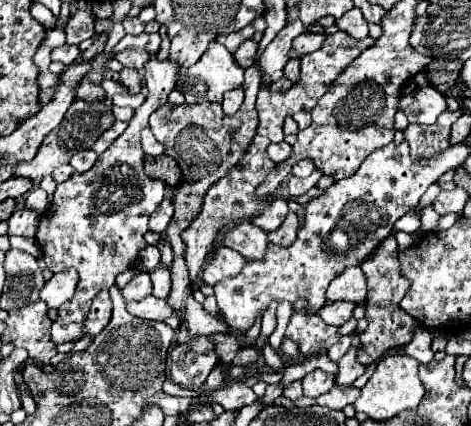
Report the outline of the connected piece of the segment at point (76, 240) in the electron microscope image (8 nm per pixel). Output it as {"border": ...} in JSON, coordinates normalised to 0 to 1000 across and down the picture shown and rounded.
{"border":[[[327,124],[314,148],[306,148],[301,181],[314,204],[314,228],[306,246],[289,256],[272,303],[208,369],[195,401],[157,406],[123,434],[106,486],[85,509],[76,566],[89,585],[102,636],[123,641],[140,627],[157,627],[170,641],[157,697],[136,721],[123,721],[123,744],[110,758],[110,805],[119,810],[166,800],[178,786],[174,758],[200,692],[234,678],[259,636],[289,622],[297,585],[310,580],[301,547],[314,542],[314,514],[348,467],[348,430],[306,411],[297,308],[314,298],[314,275],[352,242],[357,218],[374,200],[378,157],[361,138],[335,138],[335,124]]]}

